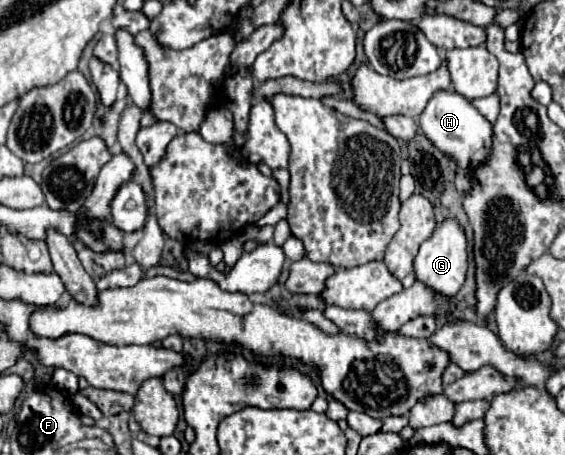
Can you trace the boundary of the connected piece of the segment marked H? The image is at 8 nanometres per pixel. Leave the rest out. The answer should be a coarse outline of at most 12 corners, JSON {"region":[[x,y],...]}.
{"region":[[455,91],[435,93],[419,127],[465,169],[489,155],[491,123]]}

